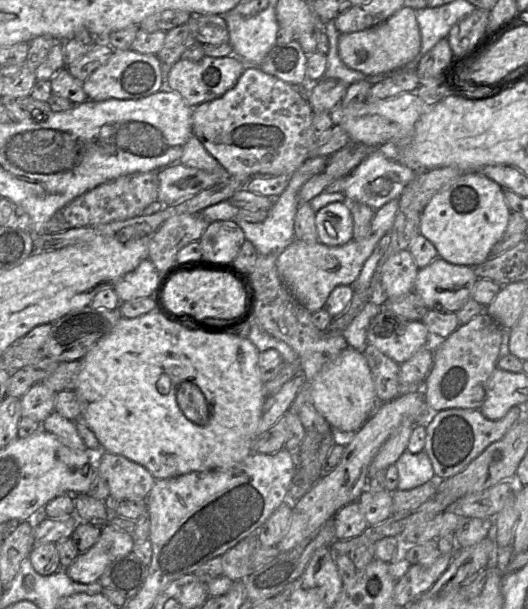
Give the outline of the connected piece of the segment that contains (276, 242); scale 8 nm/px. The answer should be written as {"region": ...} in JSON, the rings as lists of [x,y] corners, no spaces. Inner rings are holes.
{"region":[[[296,170],[287,188],[279,195],[263,222],[251,223],[234,220],[244,232],[247,241],[256,248],[258,255],[279,254],[295,239],[294,222],[299,207],[299,191],[313,176]]]}

